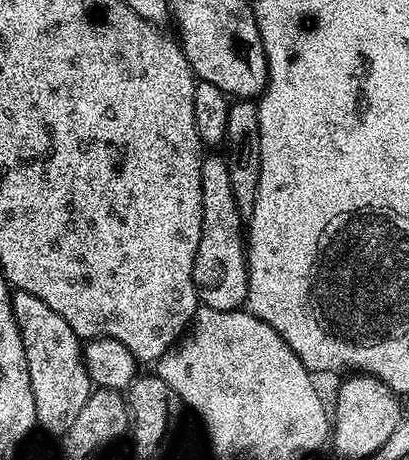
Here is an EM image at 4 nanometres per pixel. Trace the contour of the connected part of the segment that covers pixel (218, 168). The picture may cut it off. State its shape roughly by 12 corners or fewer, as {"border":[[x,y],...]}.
{"border":[[205,158],[196,298],[219,311],[248,301],[246,220],[228,164]]}

